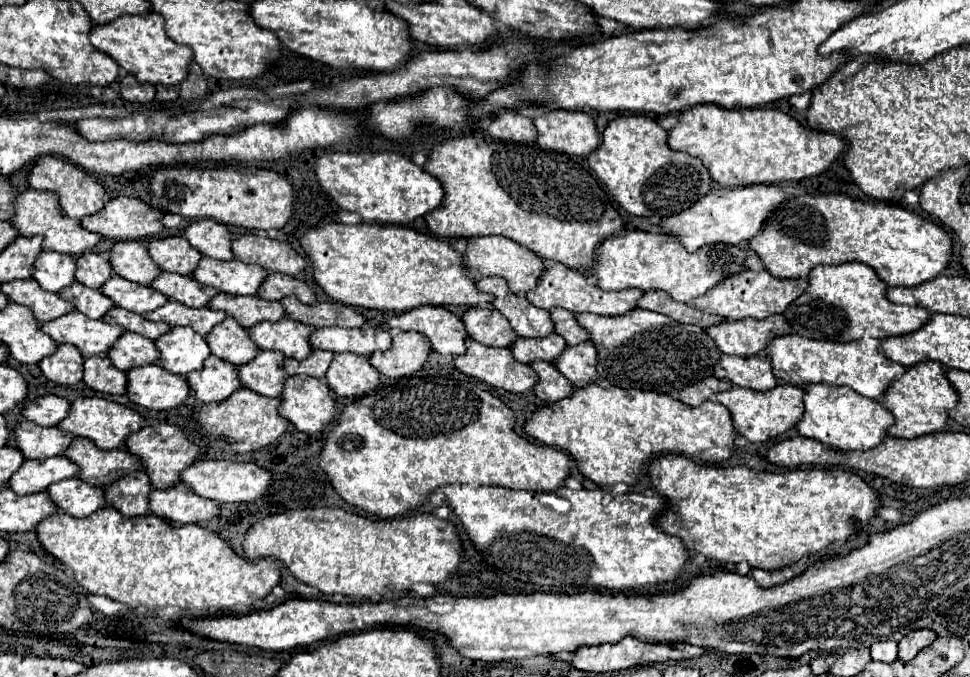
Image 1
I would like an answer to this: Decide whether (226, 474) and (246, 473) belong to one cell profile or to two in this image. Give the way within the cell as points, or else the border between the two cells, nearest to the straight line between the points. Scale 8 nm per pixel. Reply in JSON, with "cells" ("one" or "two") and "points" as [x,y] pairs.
{"cells":"one","points":[[236,471]]}

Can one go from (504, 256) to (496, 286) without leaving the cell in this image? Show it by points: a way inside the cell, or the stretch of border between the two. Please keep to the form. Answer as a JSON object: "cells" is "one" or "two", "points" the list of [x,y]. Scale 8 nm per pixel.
{"cells":"two","points":[[476,279],[480,277],[501,277],[502,279],[507,280],[510,291],[513,291],[515,294],[518,294],[519,296],[526,296]]}

